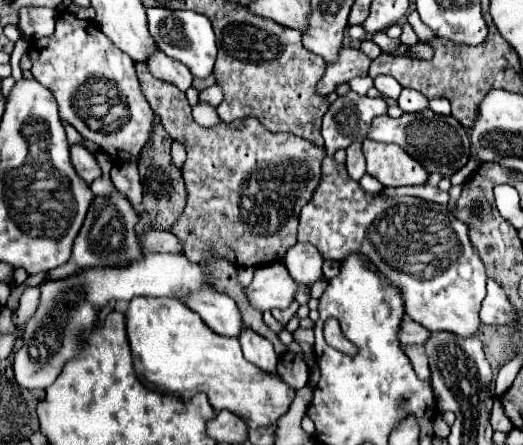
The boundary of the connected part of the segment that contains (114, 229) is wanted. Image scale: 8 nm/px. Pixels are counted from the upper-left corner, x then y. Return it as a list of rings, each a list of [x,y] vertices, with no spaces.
[[[115,190],[109,196],[95,196],[87,210],[87,218],[81,226],[81,232],[73,244],[71,260],[65,266],[47,272],[43,282],[63,278],[79,268],[123,268],[139,260],[143,256],[143,250],[141,250],[139,234],[135,232],[137,220],[139,220],[139,212],[131,206],[131,202],[121,192]]]

